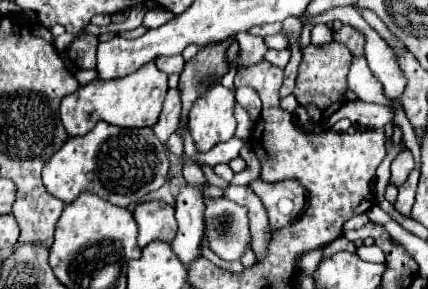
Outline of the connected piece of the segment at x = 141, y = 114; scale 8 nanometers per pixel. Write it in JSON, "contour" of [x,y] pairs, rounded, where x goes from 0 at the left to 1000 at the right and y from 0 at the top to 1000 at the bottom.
{"contour":[[[362,218],[334,225],[334,239],[325,239],[325,253],[306,253],[306,266],[213,280],[199,301],[185,301],[175,329],[143,349],[143,419],[166,474],[208,460],[231,419],[250,419],[273,439],[357,439],[376,391],[390,308],[390,253],[371,246]]]}

